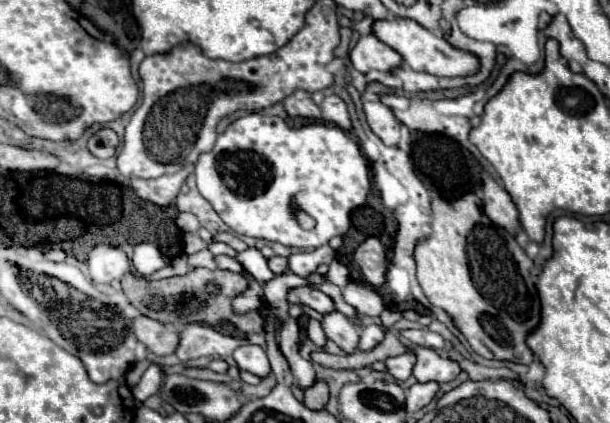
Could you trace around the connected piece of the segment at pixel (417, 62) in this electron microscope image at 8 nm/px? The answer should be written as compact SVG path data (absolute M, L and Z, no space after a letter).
M390 17L390 19L376 19L372 21L372 33L384 41L386 45L390 45L394 51L400 53L402 57L402 65L414 69L414 71L426 71L432 75L472 75L478 69L478 61L476 57L472 57L470 53L464 53L460 49L452 49L452 45L448 45L448 41L444 41L442 35L434 35L432 31L424 29L422 25L418 25L412 19L404 19L404 17Z

